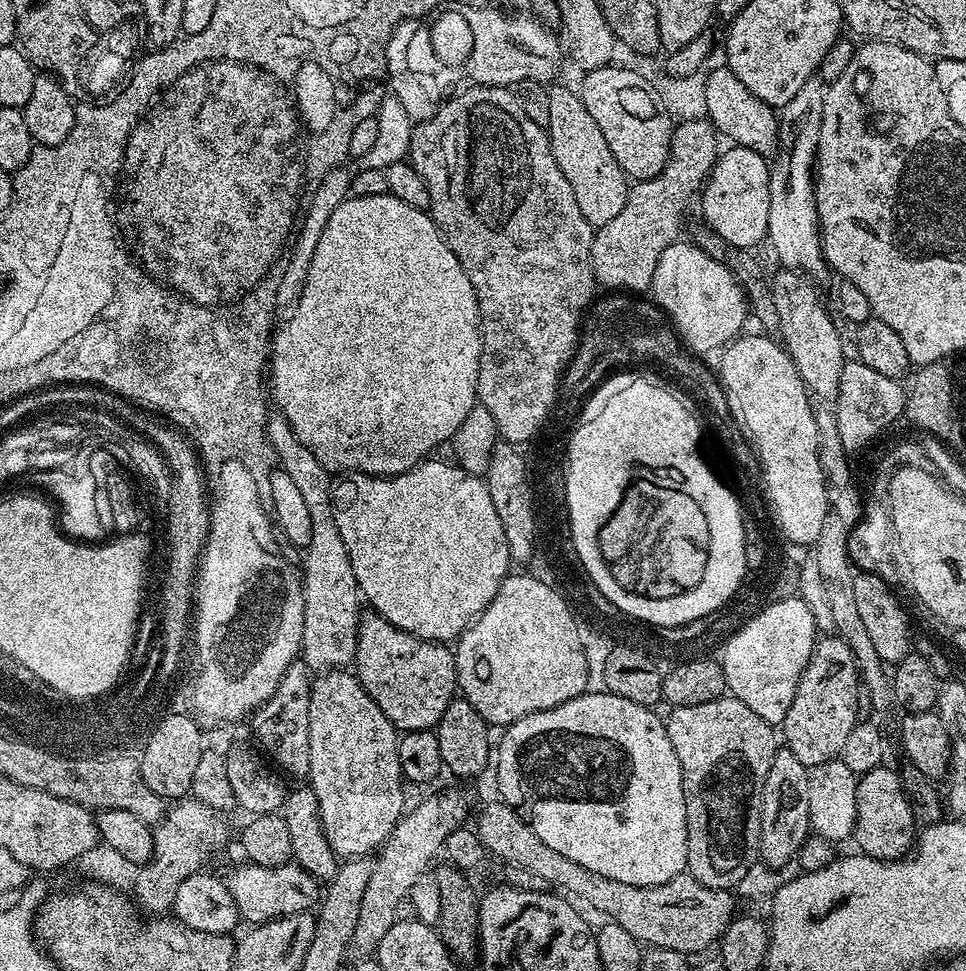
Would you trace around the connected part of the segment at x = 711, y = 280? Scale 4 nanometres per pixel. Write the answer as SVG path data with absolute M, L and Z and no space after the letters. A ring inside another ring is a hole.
M677 242L662 250L650 296L674 325L681 341L696 354L712 352L715 348L720 350L731 344L745 331L744 319L747 321L750 316L749 302L736 276L696 242Z

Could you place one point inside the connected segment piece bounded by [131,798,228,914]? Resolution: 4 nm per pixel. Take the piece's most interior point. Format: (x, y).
(189, 831)

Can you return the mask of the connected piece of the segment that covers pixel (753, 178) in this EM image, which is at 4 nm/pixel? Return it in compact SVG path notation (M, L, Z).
M728 146L716 157L716 165L712 167L707 180L702 185L702 195L699 197L700 208L704 211L707 231L713 232L725 240L732 248L753 248L759 245L768 235L770 222L770 171L769 161L765 155L749 148Z

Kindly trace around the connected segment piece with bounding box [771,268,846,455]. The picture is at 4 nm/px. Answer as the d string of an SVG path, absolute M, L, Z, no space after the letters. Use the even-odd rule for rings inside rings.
M785 268L780 273L777 271L771 279L774 305L780 319L780 340L788 357L794 362L804 387L809 391L811 412L818 427L820 451L828 455L839 453L842 447L838 432L837 400L846 355L840 334L813 284L807 275Z

